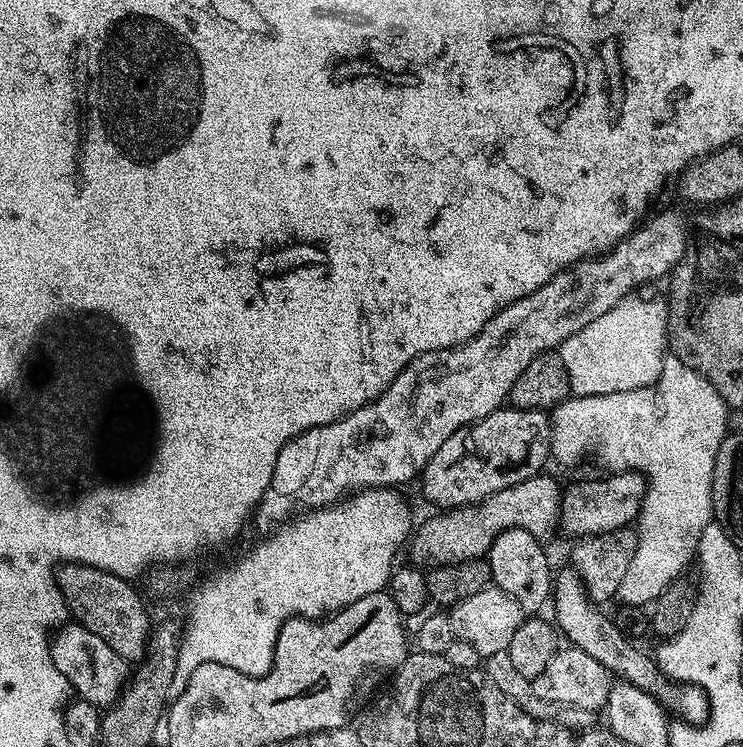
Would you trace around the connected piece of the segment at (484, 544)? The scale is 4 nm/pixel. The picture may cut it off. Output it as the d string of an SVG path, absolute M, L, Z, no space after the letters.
M537 474L526 478L520 484L506 486L506 490L498 490L490 494L487 500L478 504L470 504L463 508L453 508L441 511L440 516L432 516L424 525L417 527L410 537L410 545L424 560L429 560L429 565L439 566L442 564L460 564L464 560L478 560L487 557L490 546L502 530L510 528L521 528L541 542L548 542L552 535L557 535L560 523L560 498L562 495L562 484L559 484L552 476Z

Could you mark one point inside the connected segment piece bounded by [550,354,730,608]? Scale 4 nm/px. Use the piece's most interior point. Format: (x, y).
(670, 431)

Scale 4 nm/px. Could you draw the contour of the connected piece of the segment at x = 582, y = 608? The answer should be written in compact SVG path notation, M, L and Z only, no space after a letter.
M565 566L555 573L553 577L552 607L554 606L555 625L559 633L569 639L573 647L582 650L590 658L602 664L611 675L617 679L626 681L628 684L638 686L639 689L655 691L660 679L655 659L648 657L634 646L626 636L618 630L615 621L608 615L602 614L599 608L588 595L583 580L575 569Z

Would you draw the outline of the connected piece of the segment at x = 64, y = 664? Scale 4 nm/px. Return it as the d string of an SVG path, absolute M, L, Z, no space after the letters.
M68 622L51 637L50 647L54 666L68 679L71 691L79 699L97 706L116 703L117 696L124 691L130 679L130 664L114 650L110 650L110 646L102 642L98 634L79 622Z

